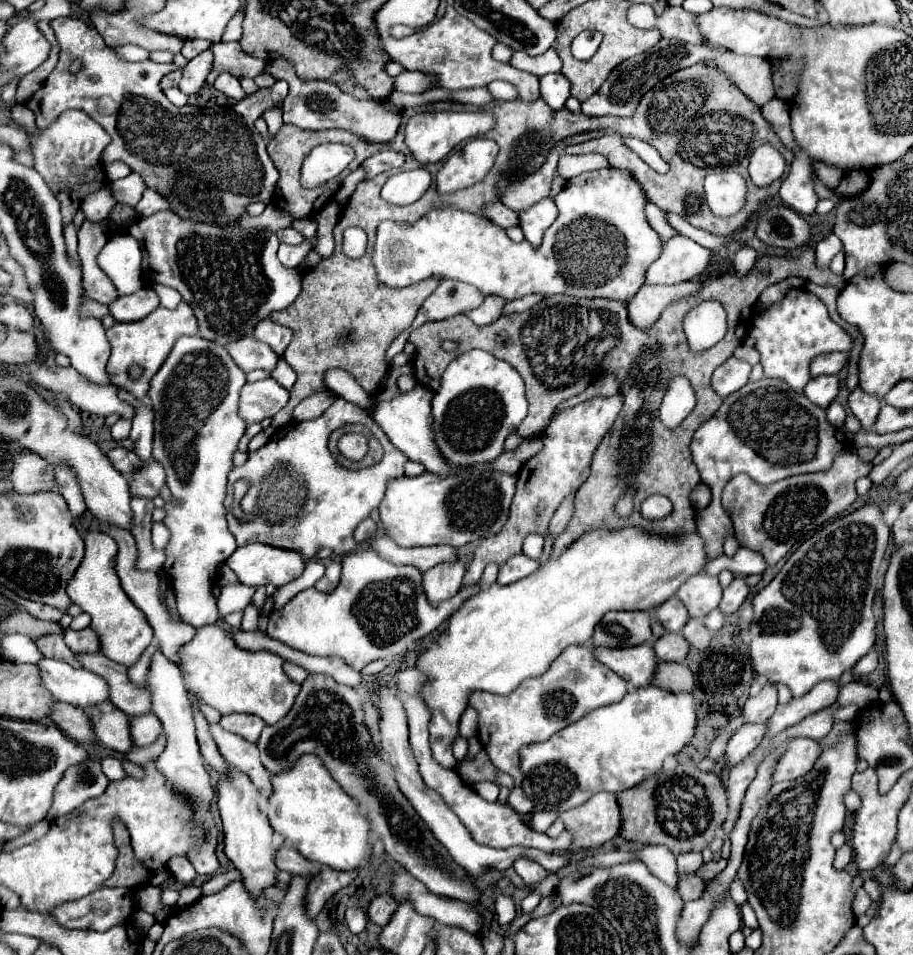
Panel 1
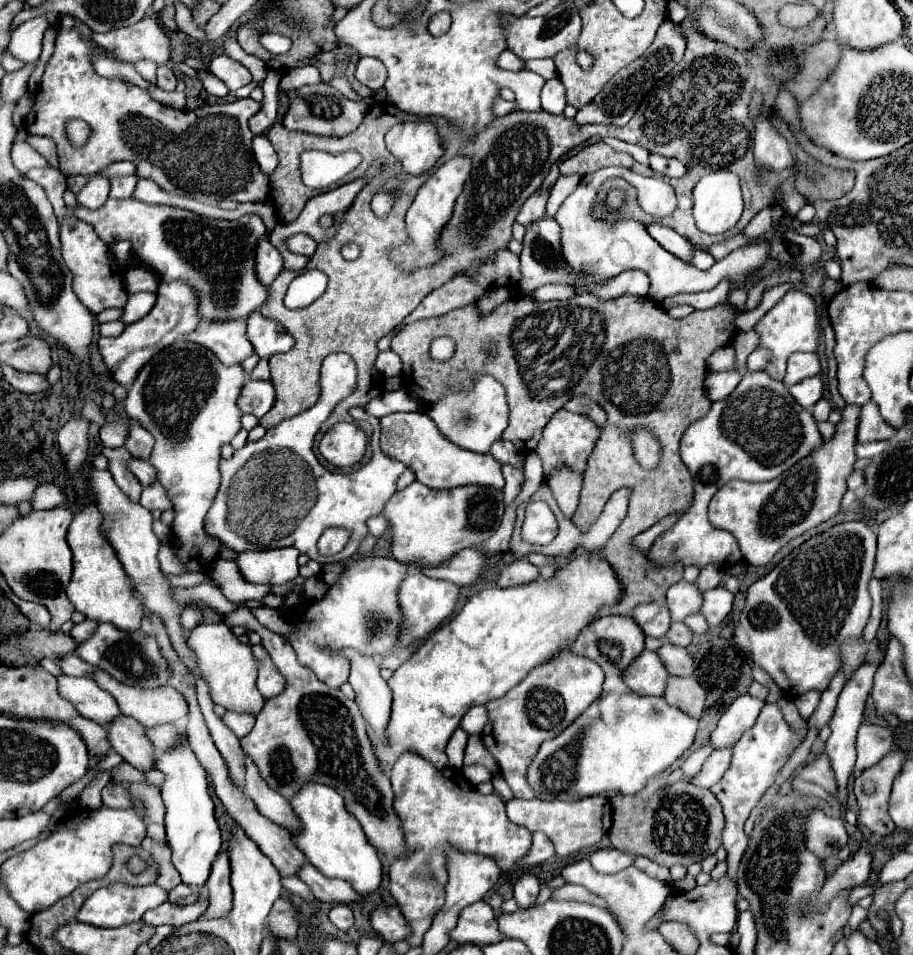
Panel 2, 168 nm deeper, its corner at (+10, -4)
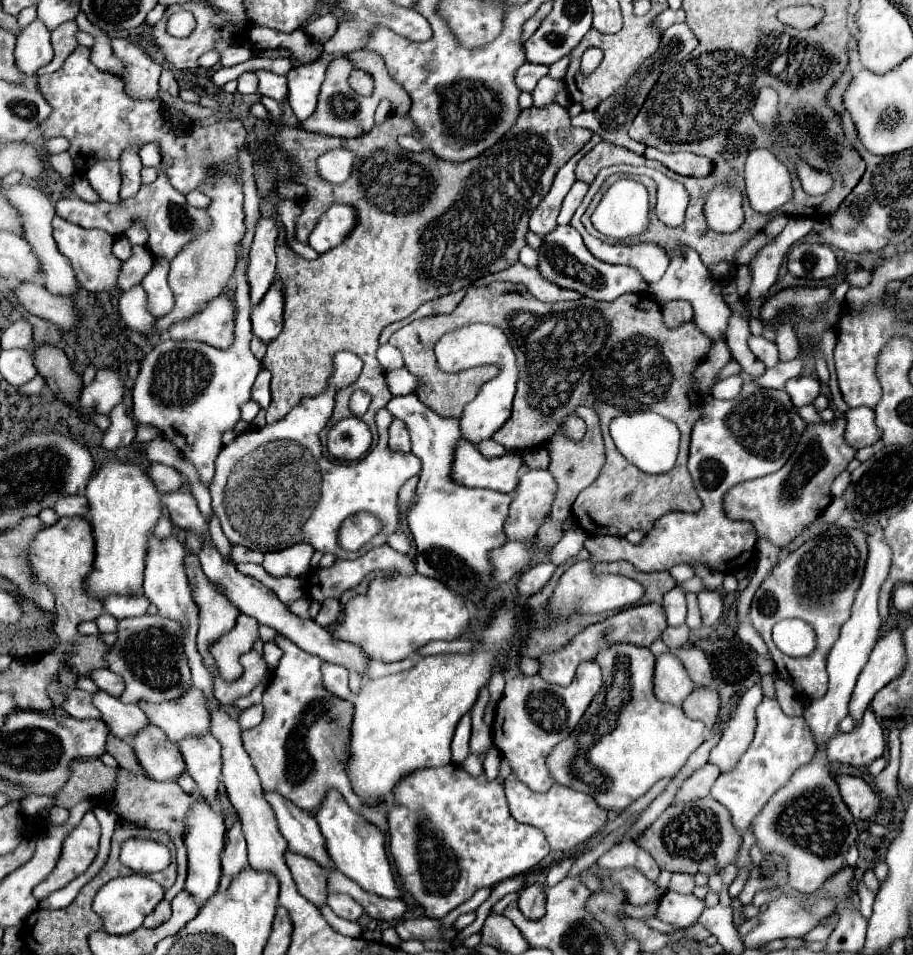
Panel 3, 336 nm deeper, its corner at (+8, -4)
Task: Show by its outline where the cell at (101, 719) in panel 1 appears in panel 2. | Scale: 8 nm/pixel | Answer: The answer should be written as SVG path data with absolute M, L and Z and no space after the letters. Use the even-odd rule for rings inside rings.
M119 715L107 727L107 739L115 753L119 753L127 763L137 769L151 769L153 765L153 747L145 737L145 727L141 727L135 719Z

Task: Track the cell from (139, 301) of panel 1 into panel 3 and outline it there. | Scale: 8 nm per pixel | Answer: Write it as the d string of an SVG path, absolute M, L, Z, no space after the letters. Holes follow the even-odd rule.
M157 257L153 269L141 281L141 285L145 287L145 291L149 295L149 311L155 317L167 315L171 311L171 307L175 305L175 297L167 283L167 275L169 275L169 259Z

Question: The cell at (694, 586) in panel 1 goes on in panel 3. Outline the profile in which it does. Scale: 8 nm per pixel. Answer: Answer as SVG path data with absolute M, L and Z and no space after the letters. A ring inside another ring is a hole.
M679 587L667 591L667 595L663 597L663 609L665 609L665 617L667 617L669 625L673 625L673 627L683 625L685 623L685 613L687 613L685 593L679 591Z

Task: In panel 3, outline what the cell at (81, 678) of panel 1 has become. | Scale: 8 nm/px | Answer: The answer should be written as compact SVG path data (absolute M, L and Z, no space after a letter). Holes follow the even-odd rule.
M97 691L93 695L93 705L101 711L101 719L109 725L111 733L119 739L131 739L143 727L147 727L147 715L139 705L125 705L117 697Z

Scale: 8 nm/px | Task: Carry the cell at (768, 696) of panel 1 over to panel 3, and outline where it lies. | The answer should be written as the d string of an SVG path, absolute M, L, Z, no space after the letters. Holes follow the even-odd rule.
M759 685L751 687L739 701L735 715L727 723L721 741L713 747L709 761L727 773L735 767L743 751L747 751L753 731L755 731L755 707L763 701L763 689Z

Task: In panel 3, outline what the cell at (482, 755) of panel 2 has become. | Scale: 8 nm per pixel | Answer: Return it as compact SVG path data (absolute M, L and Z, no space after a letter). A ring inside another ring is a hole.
M483 687L479 691L479 697L471 709L471 717L473 717L473 733L471 733L471 751L477 753L477 755L483 755L491 743L493 743L493 737L491 737L491 727L485 725L483 721L483 711L485 711L485 705L489 703L489 691L487 687Z

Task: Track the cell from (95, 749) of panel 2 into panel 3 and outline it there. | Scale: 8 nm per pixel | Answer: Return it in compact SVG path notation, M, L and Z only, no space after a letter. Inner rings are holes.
M109 735L107 737L107 753L111 753L117 759L119 767L133 771L133 773L139 773L139 775L145 775L143 767L137 761L133 747L127 741L121 741L121 739L115 739L115 735Z

